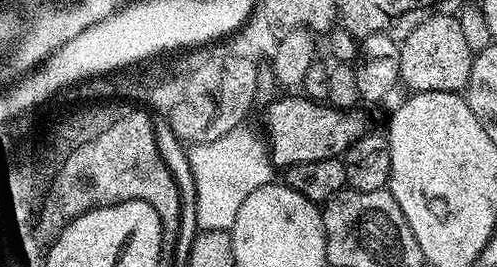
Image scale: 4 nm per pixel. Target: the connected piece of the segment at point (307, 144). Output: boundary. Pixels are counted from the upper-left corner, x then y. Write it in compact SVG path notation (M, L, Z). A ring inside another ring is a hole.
M284 97L274 102L266 111L265 136L271 158L278 167L289 167L300 163L312 163L316 159L341 158L361 137L365 137L368 126L358 111L336 109L329 103L321 105L306 97Z

